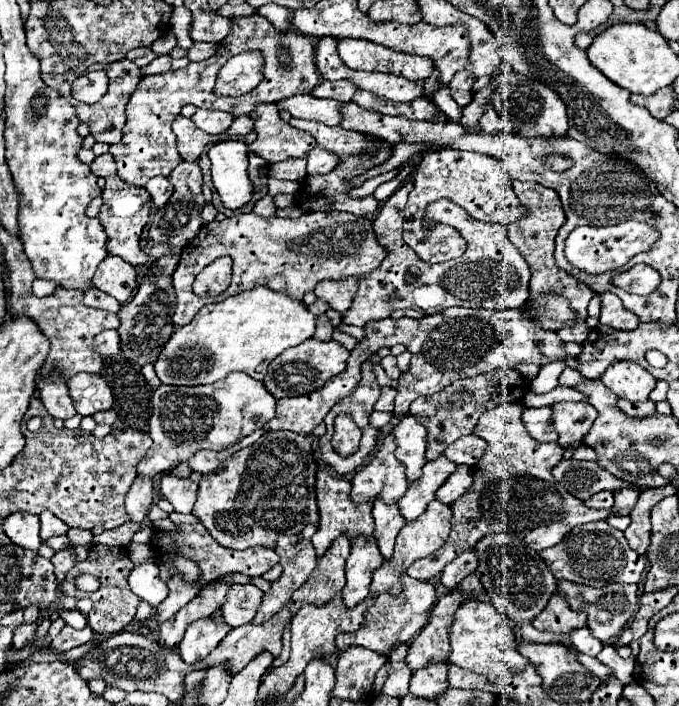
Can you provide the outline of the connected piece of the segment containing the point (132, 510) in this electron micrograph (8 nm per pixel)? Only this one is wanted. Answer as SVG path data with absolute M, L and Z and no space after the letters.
M135 477L133 485L127 493L127 499L125 499L125 507L127 507L131 521L143 523L151 505L153 505L153 479Z

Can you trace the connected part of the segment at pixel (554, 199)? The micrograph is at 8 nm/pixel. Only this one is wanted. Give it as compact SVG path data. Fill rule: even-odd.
M513 181L513 189L521 201L527 201L527 209L529 209L529 217L523 217L521 221L515 221L507 227L509 227L509 237L511 237L513 245L523 253L525 261L531 267L531 289L529 289L531 299L537 297L539 293L563 293L563 297L567 297L571 301L573 311L577 313L577 321L573 327L559 329L557 335L561 337L561 341L583 343L587 339L587 335L591 333L591 327L585 325L585 319L587 319L587 303L591 301L591 297L595 293L585 283L577 281L575 277L571 277L563 269L559 269L555 263L555 257L553 257L555 237L559 233L559 227L565 223L565 213L561 209L561 201L559 201L557 193L553 193L553 189L545 189L543 185Z

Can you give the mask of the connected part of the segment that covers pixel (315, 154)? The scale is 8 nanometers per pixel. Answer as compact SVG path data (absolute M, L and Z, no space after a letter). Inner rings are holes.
M315 145L307 155L307 175L325 175L339 163L337 155Z

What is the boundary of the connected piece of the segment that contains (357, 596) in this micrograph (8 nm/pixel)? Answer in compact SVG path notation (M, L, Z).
M357 537L351 555L345 565L345 587L341 591L341 599L345 607L359 605L369 595L369 581L373 571L381 567L381 553L377 553L377 541L367 541Z

